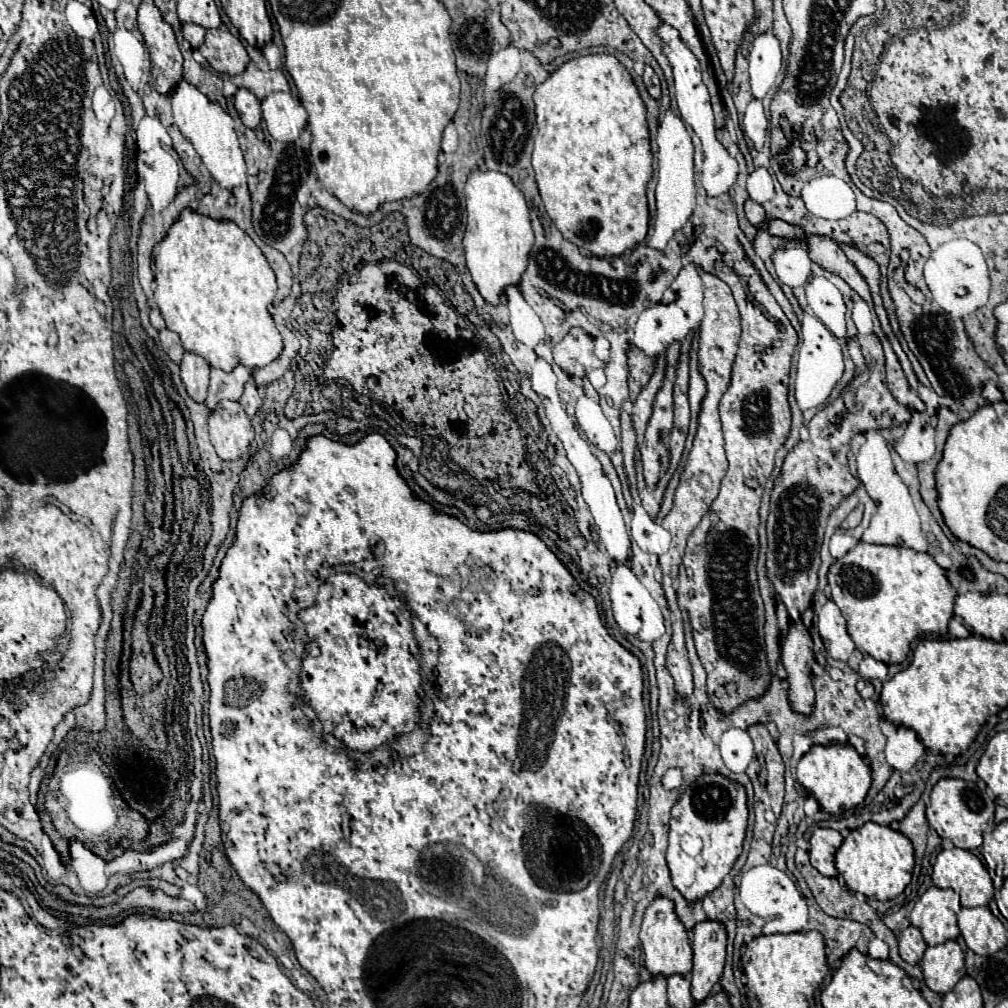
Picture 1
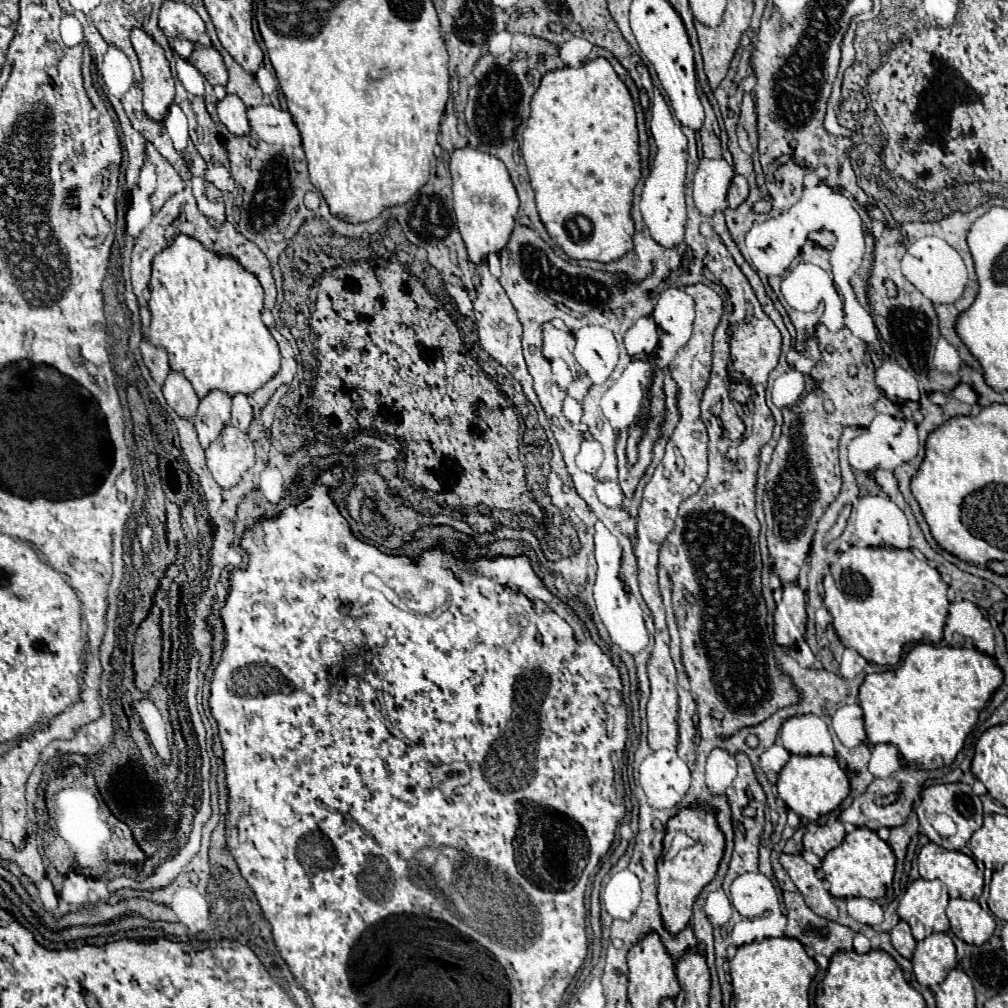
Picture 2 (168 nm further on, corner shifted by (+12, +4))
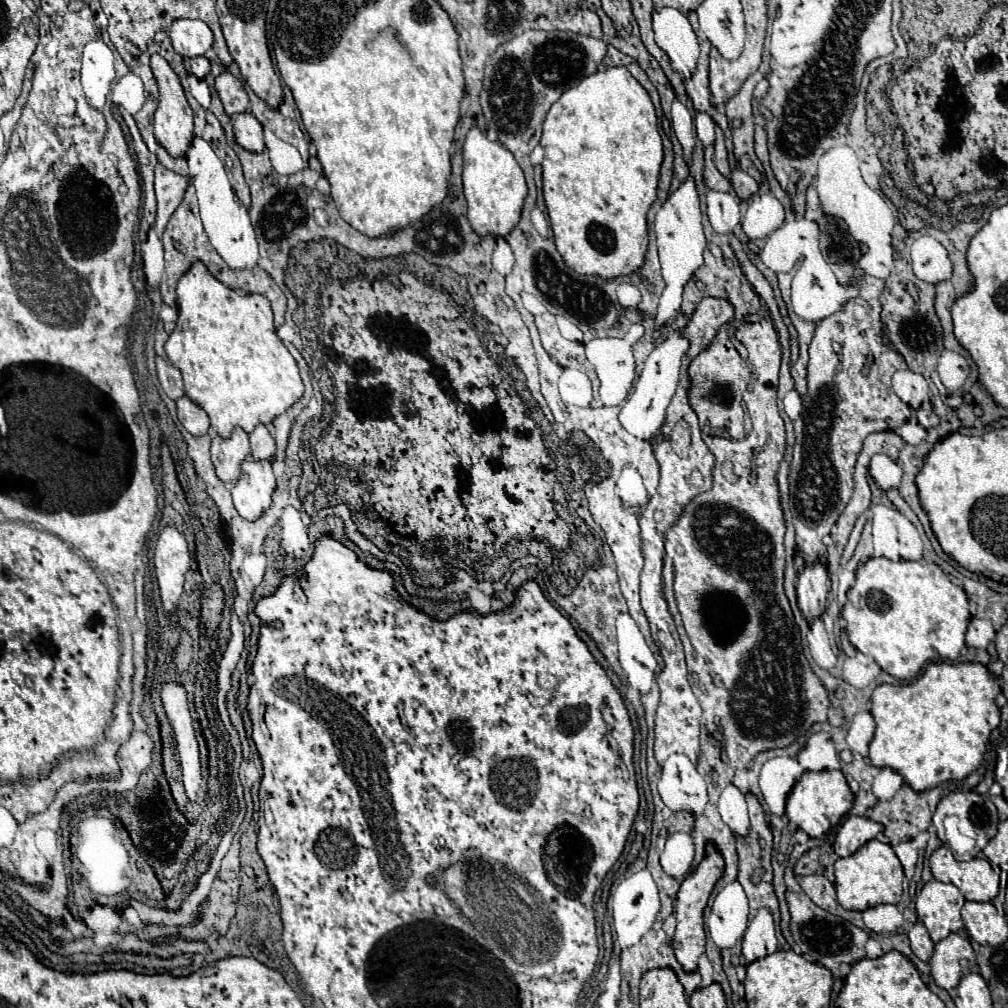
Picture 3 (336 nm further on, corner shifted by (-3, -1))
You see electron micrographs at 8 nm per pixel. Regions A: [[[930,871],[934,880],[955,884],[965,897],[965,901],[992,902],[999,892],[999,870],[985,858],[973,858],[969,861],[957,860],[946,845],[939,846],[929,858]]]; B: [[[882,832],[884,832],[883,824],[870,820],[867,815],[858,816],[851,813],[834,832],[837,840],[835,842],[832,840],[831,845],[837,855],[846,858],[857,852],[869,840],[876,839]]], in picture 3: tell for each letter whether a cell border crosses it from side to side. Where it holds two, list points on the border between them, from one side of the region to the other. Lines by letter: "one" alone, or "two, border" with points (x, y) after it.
A: one
B: one

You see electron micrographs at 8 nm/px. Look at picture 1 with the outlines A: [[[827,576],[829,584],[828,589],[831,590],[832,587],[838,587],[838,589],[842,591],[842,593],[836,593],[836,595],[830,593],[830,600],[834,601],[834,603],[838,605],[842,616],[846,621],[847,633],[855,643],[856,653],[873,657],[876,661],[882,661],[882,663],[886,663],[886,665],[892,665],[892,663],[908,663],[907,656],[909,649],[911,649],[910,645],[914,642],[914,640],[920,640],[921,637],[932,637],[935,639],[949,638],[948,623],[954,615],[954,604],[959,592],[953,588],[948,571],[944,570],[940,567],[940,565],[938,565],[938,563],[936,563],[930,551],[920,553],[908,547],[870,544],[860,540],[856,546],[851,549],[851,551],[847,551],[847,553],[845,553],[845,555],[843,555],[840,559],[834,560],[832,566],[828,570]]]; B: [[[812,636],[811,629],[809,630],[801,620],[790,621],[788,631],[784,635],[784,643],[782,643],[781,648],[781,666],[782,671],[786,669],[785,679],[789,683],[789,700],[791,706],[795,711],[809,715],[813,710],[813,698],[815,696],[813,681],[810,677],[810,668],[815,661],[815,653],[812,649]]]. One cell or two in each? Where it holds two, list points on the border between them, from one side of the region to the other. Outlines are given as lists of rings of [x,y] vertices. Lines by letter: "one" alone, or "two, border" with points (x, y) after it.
A: one
B: one

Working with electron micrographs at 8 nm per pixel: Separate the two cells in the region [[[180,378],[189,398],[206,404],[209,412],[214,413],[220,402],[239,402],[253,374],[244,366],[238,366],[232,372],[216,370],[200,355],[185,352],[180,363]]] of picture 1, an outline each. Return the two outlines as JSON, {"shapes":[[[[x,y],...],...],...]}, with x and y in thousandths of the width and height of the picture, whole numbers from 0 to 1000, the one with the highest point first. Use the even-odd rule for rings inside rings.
{"shapes":[[[[184,349],[179,360],[179,375],[191,399],[203,401],[207,385],[209,364],[198,352]]],[[[236,363],[233,368],[223,369],[209,365],[207,385],[203,401],[207,409],[213,409],[217,400],[224,397],[237,399],[242,391],[242,385],[250,377],[251,371],[242,363]]]]}

